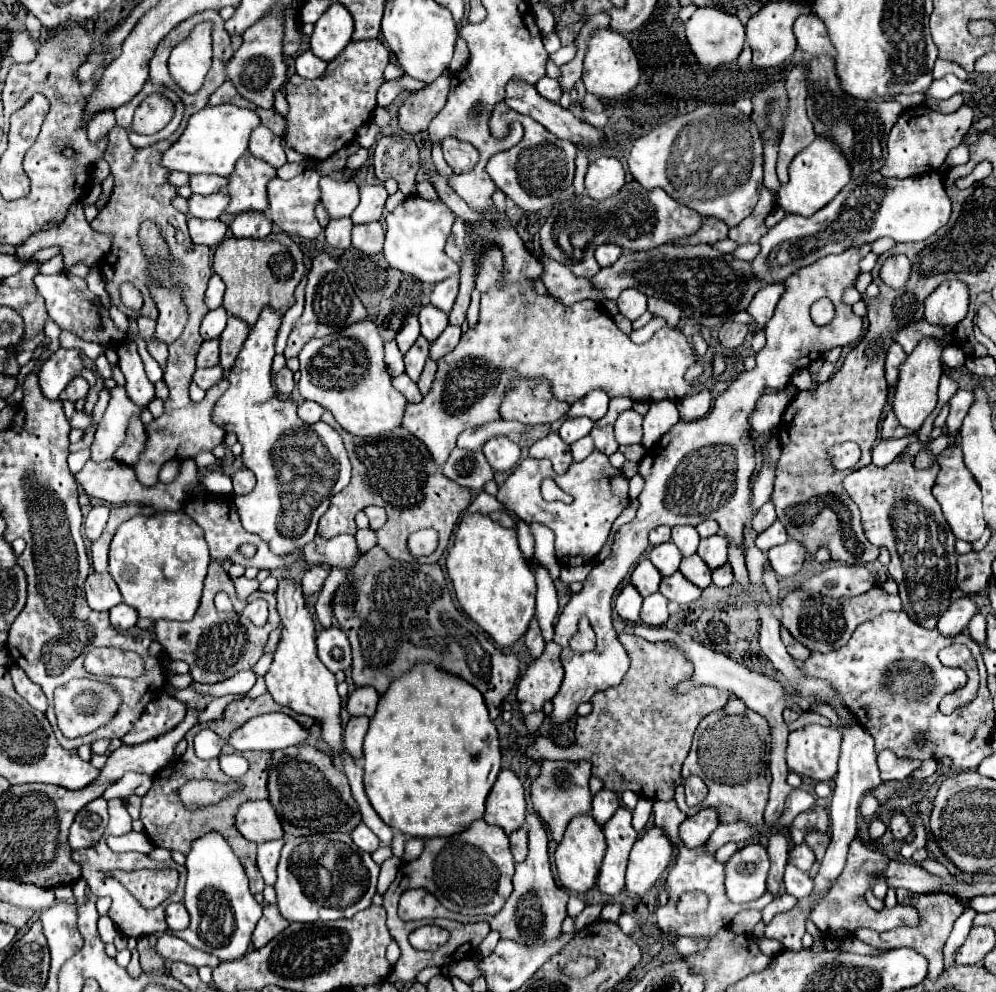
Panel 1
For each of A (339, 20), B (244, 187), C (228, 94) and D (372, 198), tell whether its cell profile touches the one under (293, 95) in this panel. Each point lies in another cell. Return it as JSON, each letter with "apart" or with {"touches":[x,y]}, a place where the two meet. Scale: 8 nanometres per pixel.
{"A":{"touches":[340,52]},"B":"apart","C":"apart","D":"apart"}

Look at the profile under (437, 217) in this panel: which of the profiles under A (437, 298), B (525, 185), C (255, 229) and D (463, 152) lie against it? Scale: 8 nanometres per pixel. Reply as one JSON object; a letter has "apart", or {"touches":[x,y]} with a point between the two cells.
{"A":{"touches":[446,278]},"B":"apart","C":"apart","D":"apart"}

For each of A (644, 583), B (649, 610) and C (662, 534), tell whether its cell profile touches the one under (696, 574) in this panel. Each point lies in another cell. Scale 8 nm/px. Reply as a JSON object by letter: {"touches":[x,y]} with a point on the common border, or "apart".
{"A":"apart","B":"apart","C":"apart"}

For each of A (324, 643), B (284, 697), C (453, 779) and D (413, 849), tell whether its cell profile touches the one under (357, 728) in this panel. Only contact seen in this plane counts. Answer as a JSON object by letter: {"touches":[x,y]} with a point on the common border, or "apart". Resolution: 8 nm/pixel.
{"A":"apart","B":{"touches":[343,741]},"C":{"touches":[363,740]},"D":"apart"}

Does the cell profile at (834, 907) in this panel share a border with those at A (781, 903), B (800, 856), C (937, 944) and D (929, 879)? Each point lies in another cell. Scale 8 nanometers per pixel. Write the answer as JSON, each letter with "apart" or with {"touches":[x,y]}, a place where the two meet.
{"A":"apart","B":"apart","C":{"touches":[897,926]},"D":{"touches":[886,867]}}

